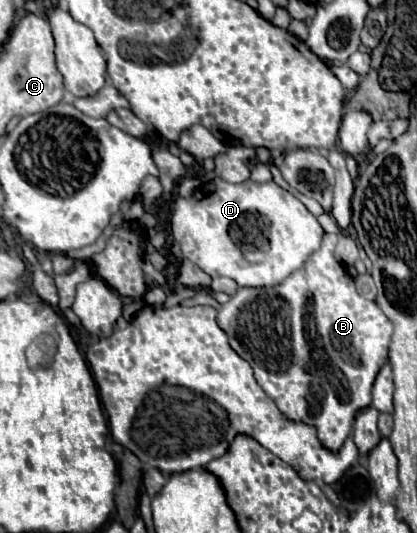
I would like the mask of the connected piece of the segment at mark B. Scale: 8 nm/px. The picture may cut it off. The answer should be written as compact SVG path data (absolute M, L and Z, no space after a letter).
M323 246L287 280L271 288L239 288L217 312L217 324L229 338L229 346L251 364L257 384L275 400L283 416L293 422L315 426L321 446L337 452L349 438L355 414L371 406L371 386L379 370L389 362L393 324L381 308L357 294L353 278Z

